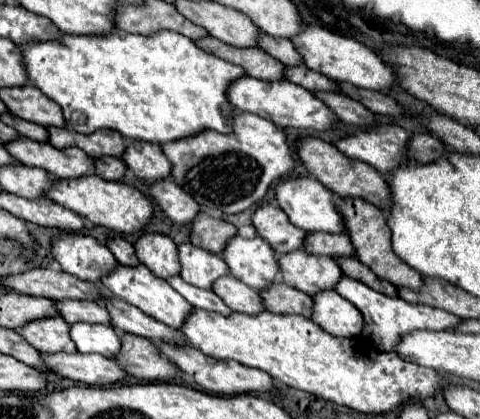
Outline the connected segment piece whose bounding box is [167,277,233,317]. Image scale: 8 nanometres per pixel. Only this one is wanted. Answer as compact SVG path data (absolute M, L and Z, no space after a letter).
M171 277L167 281L175 291L179 291L193 307L197 309L205 309L205 311L213 311L213 313L221 313L221 315L231 315L233 311L223 303L221 297L217 297L211 291L203 291L199 287L191 287L189 283L185 283L181 277Z

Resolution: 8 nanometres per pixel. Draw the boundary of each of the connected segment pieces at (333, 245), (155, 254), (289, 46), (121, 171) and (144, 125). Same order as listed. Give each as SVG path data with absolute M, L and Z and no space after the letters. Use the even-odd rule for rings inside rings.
M307 233L303 249L311 255L325 255L331 259L353 257L355 249L347 235L323 235L323 233Z
M145 233L135 243L135 251L137 259L161 279L169 279L171 275L181 273L177 245L167 235Z
M265 35L265 37L259 41L259 47L261 47L263 51L267 51L269 55L273 55L275 59L279 59L281 63L285 63L287 67L305 65L305 63L303 63L303 57L299 55L299 51L295 49L295 45L293 45L289 39L279 39L279 37Z
M107 157L107 159L95 159L95 173L107 181L121 181L125 177L127 165L121 159Z
M117 31L101 37L61 35L61 41L25 45L23 55L31 83L61 105L67 127L79 133L89 135L107 127L119 131L125 139L159 145L187 139L203 131L217 131L223 135L233 133L233 107L229 105L227 89L235 79L245 77L243 67L205 53L195 41L179 33L161 31L151 37Z

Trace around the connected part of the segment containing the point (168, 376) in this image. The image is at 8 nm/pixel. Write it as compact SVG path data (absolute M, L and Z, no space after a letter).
M123 335L121 337L121 351L115 357L119 365L133 377L145 379L145 381L173 381L179 369L175 363L171 363L167 357L159 353L155 343L149 339L143 339L139 335Z

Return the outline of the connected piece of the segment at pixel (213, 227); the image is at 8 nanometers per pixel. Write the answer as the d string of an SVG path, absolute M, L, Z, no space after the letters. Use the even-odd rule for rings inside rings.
M199 213L197 219L191 223L191 243L215 255L221 255L227 241L237 235L237 229L223 221L209 217L209 213Z

